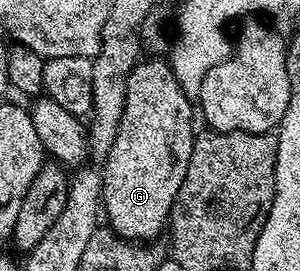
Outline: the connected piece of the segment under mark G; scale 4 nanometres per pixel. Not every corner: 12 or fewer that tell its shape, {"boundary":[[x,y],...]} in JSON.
{"boundary":[[137,61],[102,165],[112,232],[154,239],[190,167],[193,102]]}

